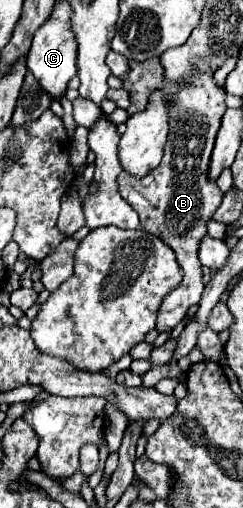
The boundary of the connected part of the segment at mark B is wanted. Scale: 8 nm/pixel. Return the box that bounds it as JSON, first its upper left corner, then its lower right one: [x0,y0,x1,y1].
[120,57,226,331]

